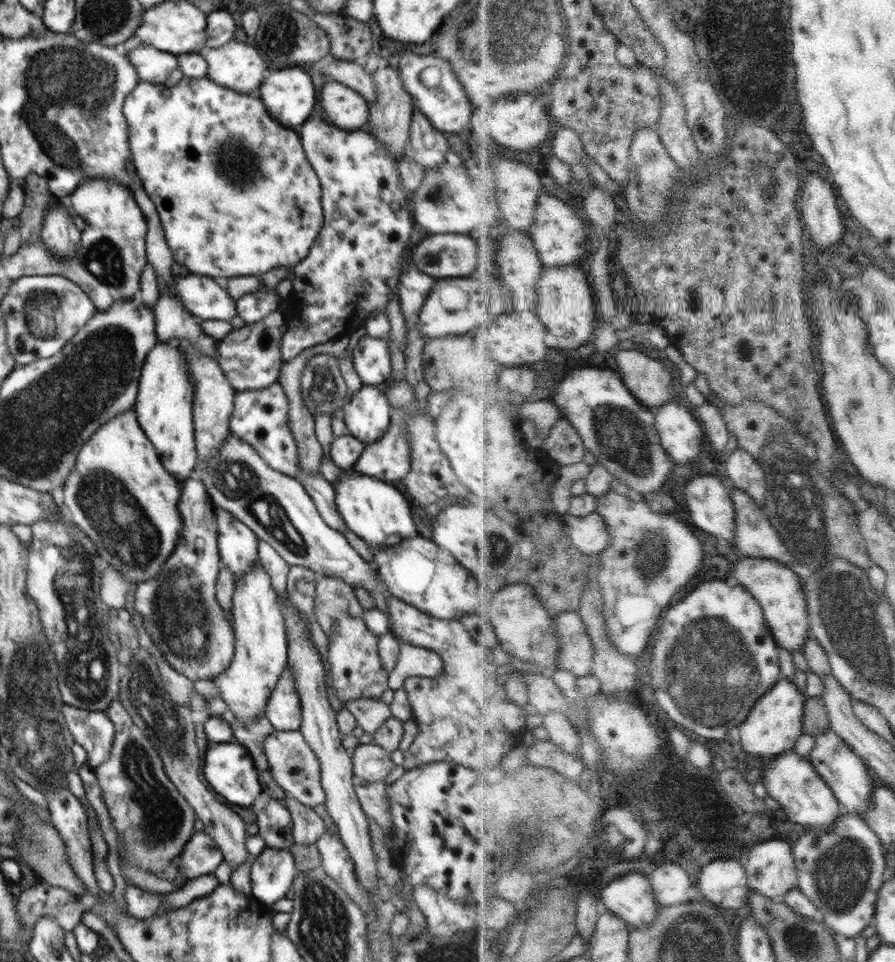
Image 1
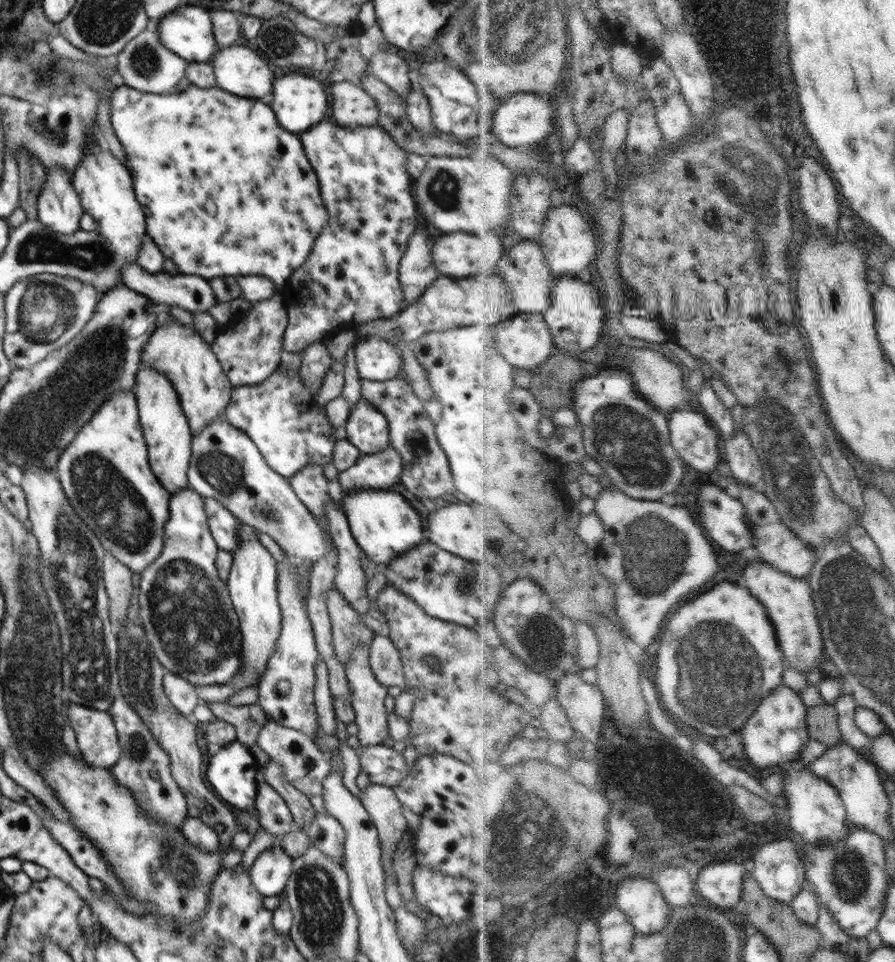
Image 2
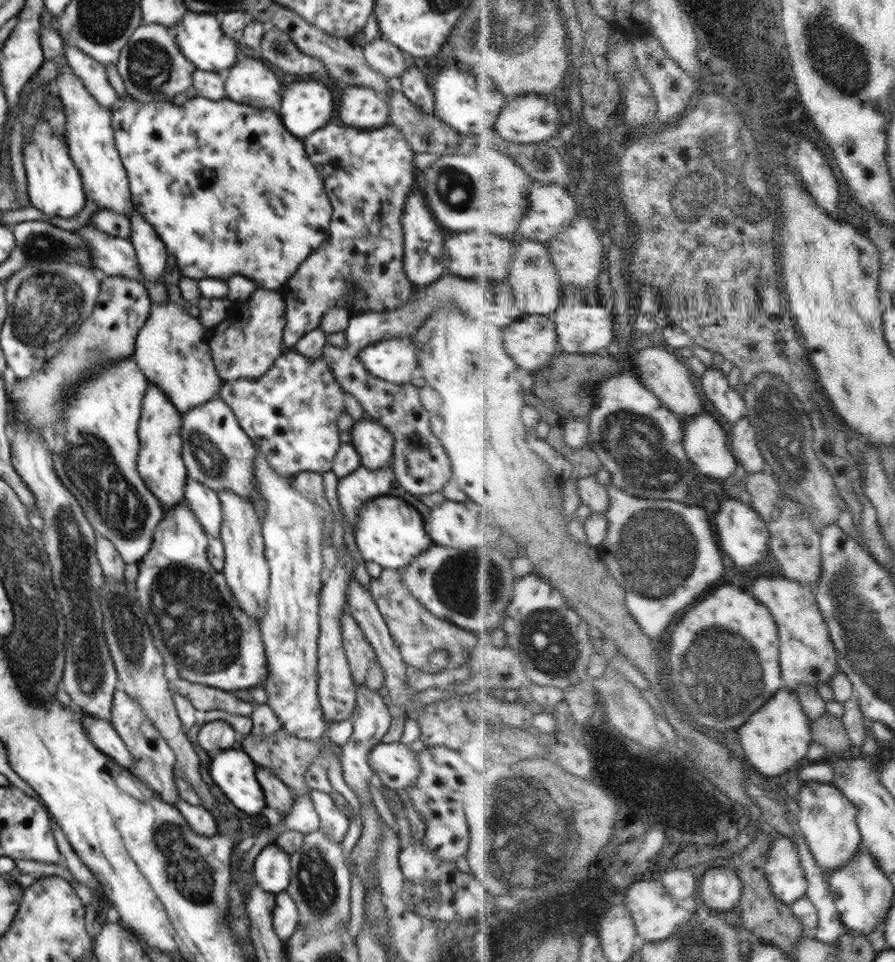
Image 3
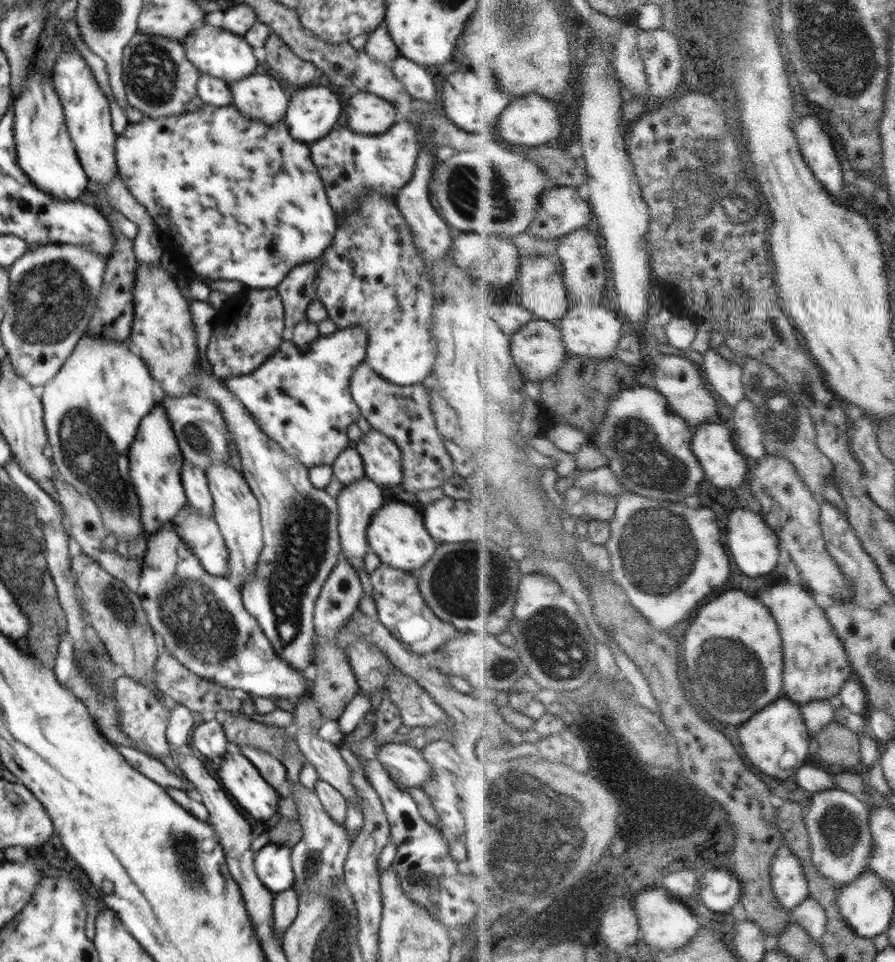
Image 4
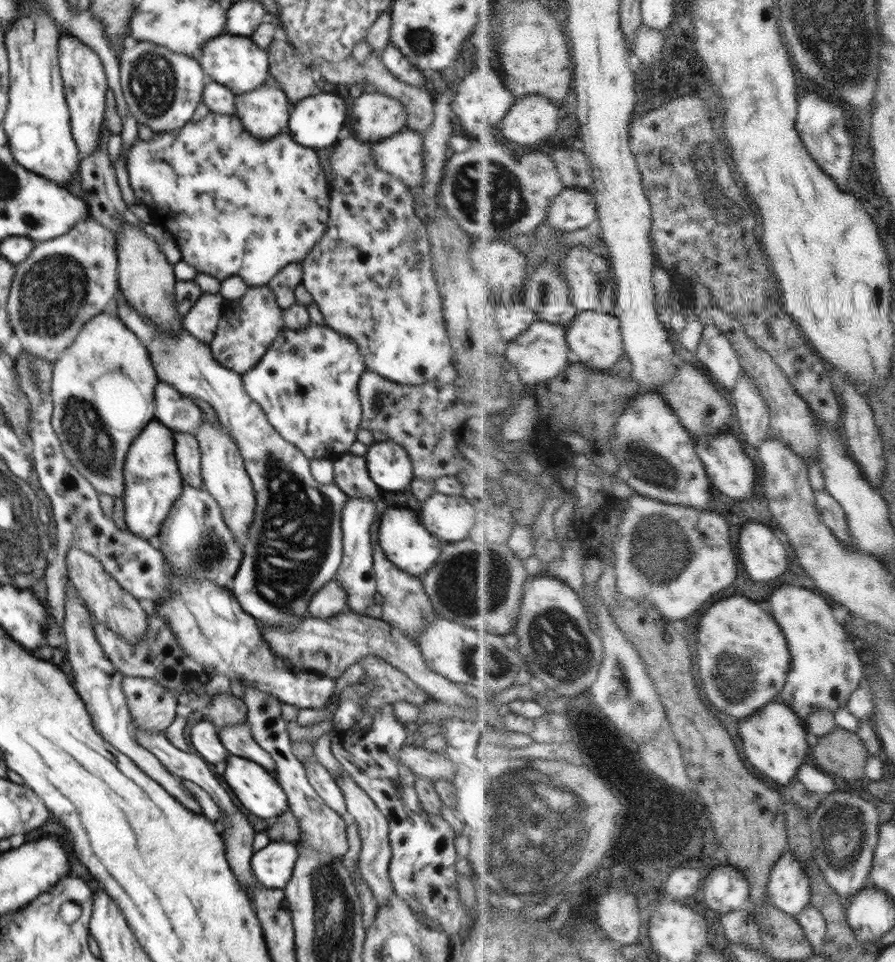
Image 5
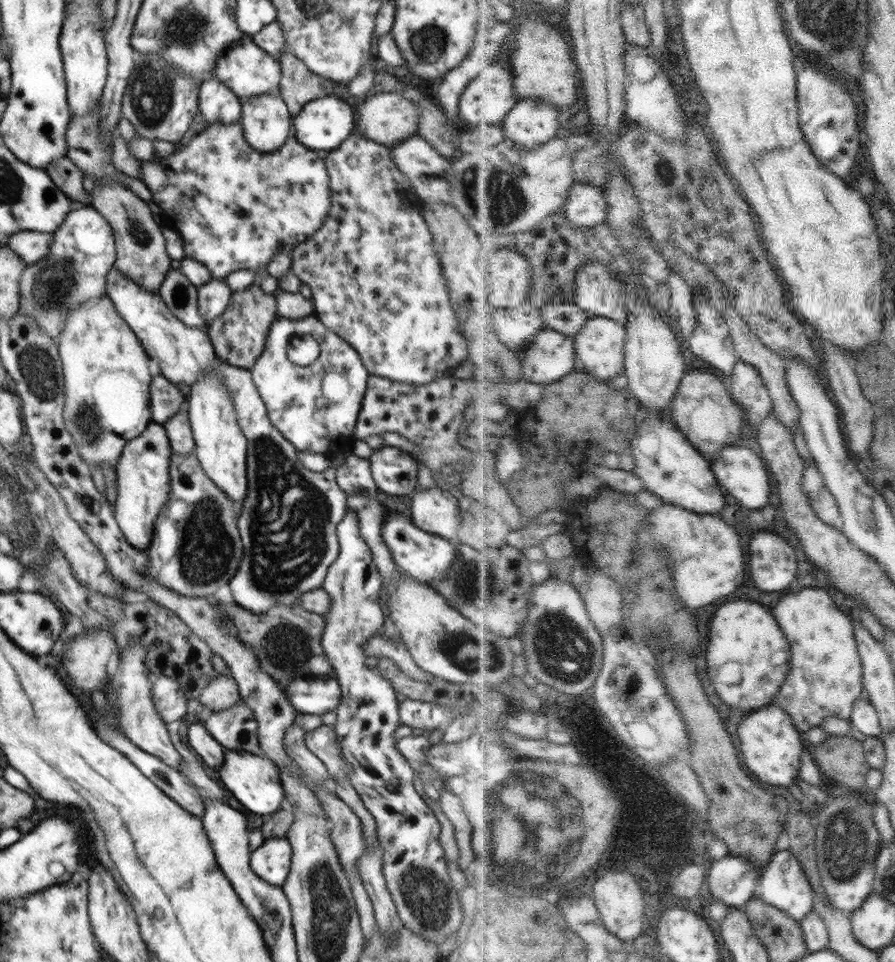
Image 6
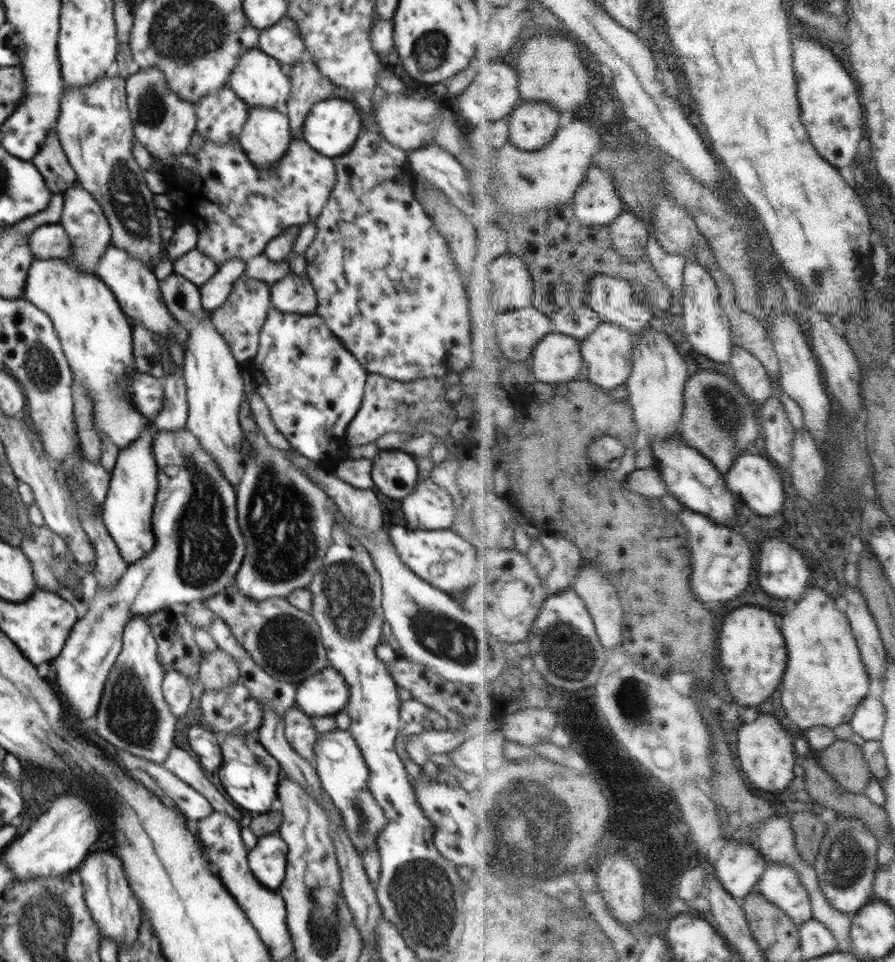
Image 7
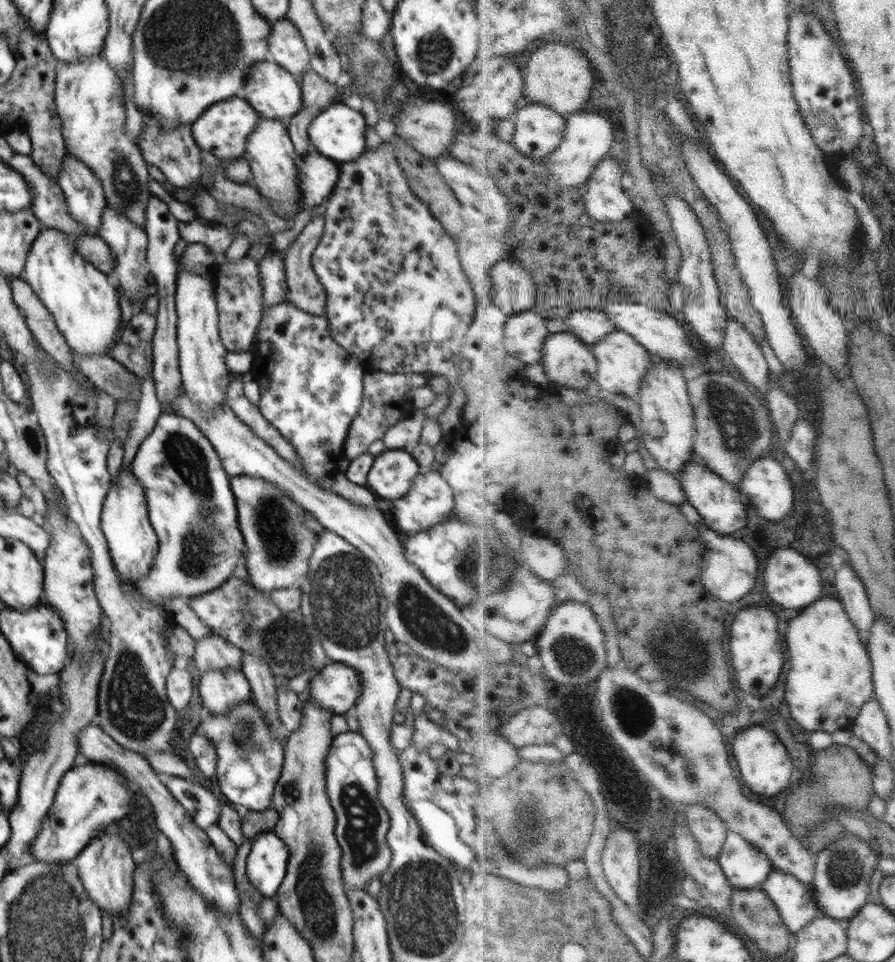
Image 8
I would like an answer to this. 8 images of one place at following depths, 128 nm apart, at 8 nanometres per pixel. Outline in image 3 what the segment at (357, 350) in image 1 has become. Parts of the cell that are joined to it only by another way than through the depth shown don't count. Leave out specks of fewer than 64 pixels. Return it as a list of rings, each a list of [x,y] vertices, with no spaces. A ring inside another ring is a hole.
[[[414,334],[390,337],[368,344],[358,353],[370,374],[392,384],[410,383],[418,371]]]

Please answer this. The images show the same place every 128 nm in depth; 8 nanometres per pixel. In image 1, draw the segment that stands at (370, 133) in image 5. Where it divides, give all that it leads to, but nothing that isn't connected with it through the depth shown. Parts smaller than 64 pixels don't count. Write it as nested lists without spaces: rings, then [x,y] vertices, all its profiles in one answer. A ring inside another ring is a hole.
[[[338,81],[321,84],[320,104],[324,114],[341,129],[365,129],[369,122],[369,102],[353,88]]]

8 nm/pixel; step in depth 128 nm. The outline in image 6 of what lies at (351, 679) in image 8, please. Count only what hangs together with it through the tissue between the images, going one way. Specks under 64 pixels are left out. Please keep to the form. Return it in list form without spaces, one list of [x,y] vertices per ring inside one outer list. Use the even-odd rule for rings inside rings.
[[[332,675],[288,680],[282,691],[295,710],[302,714],[322,715],[330,712],[338,706],[341,698],[340,685]]]

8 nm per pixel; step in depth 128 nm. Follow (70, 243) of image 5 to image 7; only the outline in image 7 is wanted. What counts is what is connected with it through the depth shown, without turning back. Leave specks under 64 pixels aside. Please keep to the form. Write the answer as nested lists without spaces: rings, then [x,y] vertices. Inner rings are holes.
[[[76,180],[74,185],[70,185],[68,189],[63,191],[64,205],[59,220],[60,225],[66,229],[70,241],[72,241],[73,256],[64,259],[66,263],[70,263],[74,269],[78,269],[80,273],[95,274],[98,268],[98,261],[104,255],[108,243],[112,241],[112,230],[110,223],[100,206],[100,203],[86,191],[80,182]]]

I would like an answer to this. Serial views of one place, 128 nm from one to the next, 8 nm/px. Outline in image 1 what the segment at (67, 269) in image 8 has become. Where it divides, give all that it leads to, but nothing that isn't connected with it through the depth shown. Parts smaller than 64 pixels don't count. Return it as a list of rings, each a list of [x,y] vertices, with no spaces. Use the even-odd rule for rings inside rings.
[[[134,408],[110,417],[110,421],[98,427],[94,435],[83,443],[76,456],[76,464],[63,483],[63,489],[64,504],[70,511],[72,522],[92,539],[106,564],[124,575],[128,582],[139,584],[158,574],[166,559],[172,555],[176,543],[180,542],[182,520],[178,502],[181,484],[162,467],[154,445],[138,424]]]

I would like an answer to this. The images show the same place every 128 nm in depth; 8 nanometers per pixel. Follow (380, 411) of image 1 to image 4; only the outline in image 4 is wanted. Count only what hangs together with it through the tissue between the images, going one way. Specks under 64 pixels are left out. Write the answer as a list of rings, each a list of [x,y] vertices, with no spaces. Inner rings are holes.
[[[371,428],[360,436],[355,450],[362,458],[365,476],[371,482],[382,488],[403,483],[402,452],[391,438]]]

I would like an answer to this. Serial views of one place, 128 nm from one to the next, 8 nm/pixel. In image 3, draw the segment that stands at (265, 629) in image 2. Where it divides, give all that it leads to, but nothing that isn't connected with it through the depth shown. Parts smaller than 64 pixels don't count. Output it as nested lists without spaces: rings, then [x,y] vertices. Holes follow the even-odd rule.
[[[222,489],[221,492],[217,492],[217,496],[222,503],[222,523],[219,536],[225,552],[224,568],[220,574],[225,577],[227,586],[242,607],[242,611],[248,613],[260,626],[262,617],[266,613],[265,605],[270,585],[270,568],[264,556],[265,542],[262,522],[254,510],[254,505],[235,494],[232,489]]]

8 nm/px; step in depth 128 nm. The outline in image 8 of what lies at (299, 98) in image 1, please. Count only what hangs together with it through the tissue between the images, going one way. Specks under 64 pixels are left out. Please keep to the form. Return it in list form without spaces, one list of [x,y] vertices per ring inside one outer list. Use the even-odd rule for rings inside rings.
[[[334,103],[326,108],[308,126],[308,138],[312,149],[320,155],[340,164],[356,160],[366,150],[366,122],[361,112],[352,110],[344,103]]]

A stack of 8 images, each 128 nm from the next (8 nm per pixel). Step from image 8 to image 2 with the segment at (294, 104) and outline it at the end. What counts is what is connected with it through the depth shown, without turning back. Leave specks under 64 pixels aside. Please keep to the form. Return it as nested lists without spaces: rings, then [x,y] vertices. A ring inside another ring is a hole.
[[[184,6],[158,20],[160,41],[174,54],[191,62],[212,62],[222,50],[216,41],[210,12]]]

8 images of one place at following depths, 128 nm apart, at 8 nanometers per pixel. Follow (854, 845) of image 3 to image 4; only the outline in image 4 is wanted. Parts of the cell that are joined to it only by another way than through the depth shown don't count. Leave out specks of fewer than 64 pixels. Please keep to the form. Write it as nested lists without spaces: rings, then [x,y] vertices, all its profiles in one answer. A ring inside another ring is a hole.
[[[828,788],[814,794],[806,817],[814,862],[837,887],[856,882],[870,869],[874,854],[874,833],[872,806],[866,798],[842,788]]]

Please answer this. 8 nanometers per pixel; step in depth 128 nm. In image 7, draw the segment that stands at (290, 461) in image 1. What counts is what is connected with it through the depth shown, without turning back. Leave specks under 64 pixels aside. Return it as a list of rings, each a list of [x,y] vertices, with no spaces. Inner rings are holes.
[[[268,309],[260,329],[260,348],[249,362],[248,372],[256,392],[261,394],[270,411],[274,426],[301,456],[316,462],[338,459],[347,444],[346,429],[362,404],[367,370],[342,344],[318,315],[301,315]]]

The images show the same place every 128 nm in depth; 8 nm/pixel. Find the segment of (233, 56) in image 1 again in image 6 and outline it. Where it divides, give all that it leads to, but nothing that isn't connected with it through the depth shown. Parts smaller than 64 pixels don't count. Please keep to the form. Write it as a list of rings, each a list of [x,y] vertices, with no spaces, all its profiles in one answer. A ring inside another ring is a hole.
[[[262,94],[242,100],[240,124],[246,142],[258,152],[276,152],[289,137],[292,117],[280,94]]]

